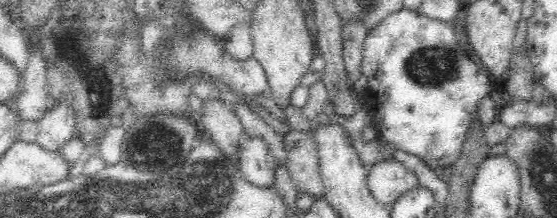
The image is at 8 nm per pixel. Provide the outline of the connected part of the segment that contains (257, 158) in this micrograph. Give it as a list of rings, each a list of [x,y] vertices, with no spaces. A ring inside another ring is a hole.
[[[245,133],[240,140],[239,173],[240,176],[261,189],[275,189],[275,173],[278,165],[269,153],[266,143],[258,137]]]

